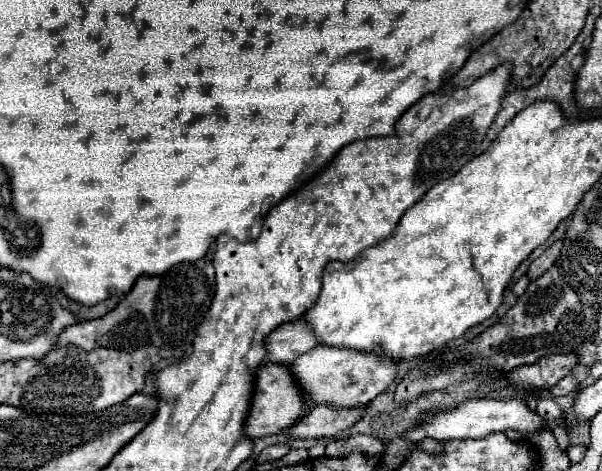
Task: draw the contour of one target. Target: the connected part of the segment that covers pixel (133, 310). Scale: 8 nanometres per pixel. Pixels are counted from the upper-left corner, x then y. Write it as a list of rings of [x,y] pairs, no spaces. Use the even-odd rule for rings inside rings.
[[[213,249],[203,259],[195,263],[181,263],[161,277],[141,275],[135,281],[135,287],[105,317],[63,329],[59,335],[59,347],[77,345],[85,351],[93,351],[95,347],[133,351],[145,345],[165,349],[189,345],[197,333],[197,327],[205,319],[215,293],[215,271],[211,261]]]

